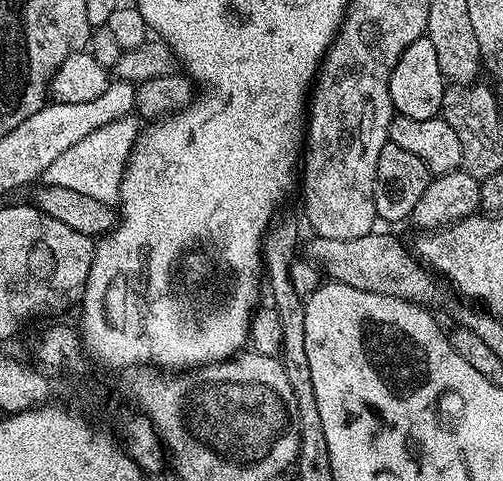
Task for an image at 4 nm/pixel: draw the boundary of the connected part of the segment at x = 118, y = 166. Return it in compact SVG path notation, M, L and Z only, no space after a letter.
M135 114L110 121L110 125L102 125L102 129L94 129L94 133L89 133L87 137L82 137L82 141L70 145L70 149L66 149L62 157L55 159L54 165L46 169L43 182L50 186L72 189L83 196L94 197L98 202L115 204L120 198L120 186L128 157L141 130L141 120Z

